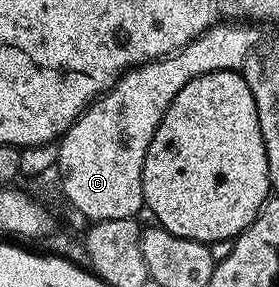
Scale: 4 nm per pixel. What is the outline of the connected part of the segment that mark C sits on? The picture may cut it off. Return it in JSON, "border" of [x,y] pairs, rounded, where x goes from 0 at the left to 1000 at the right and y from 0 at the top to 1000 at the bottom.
{"border":[[[882,73],[778,80],[624,192],[444,247],[366,341],[341,345],[204,502],[201,599],[247,718],[301,742],[312,770],[484,760],[516,721],[516,547],[573,422],[588,422],[588,394],[602,394],[602,366],[674,282],[731,268],[731,254],[853,247],[896,174],[932,146],[910,94],[921,91]]]}

